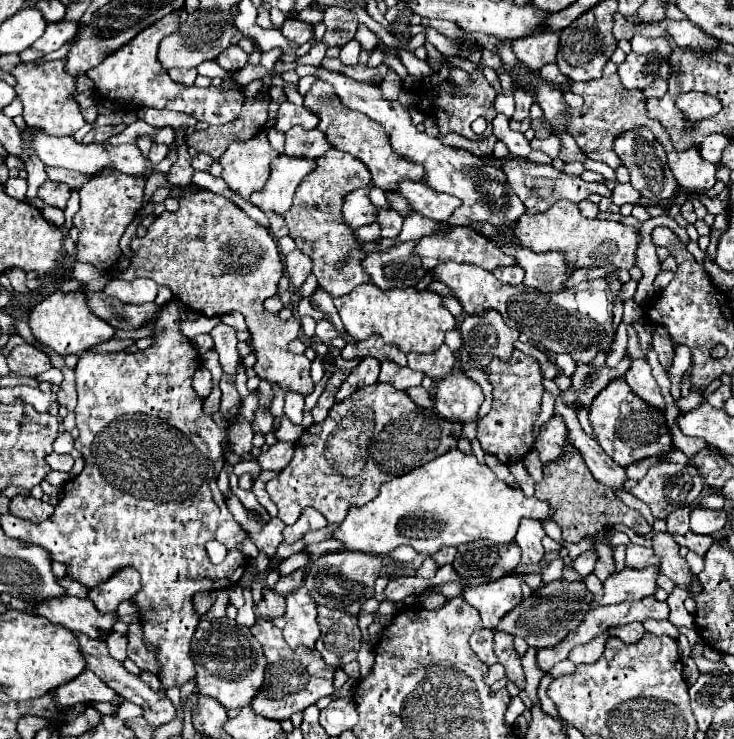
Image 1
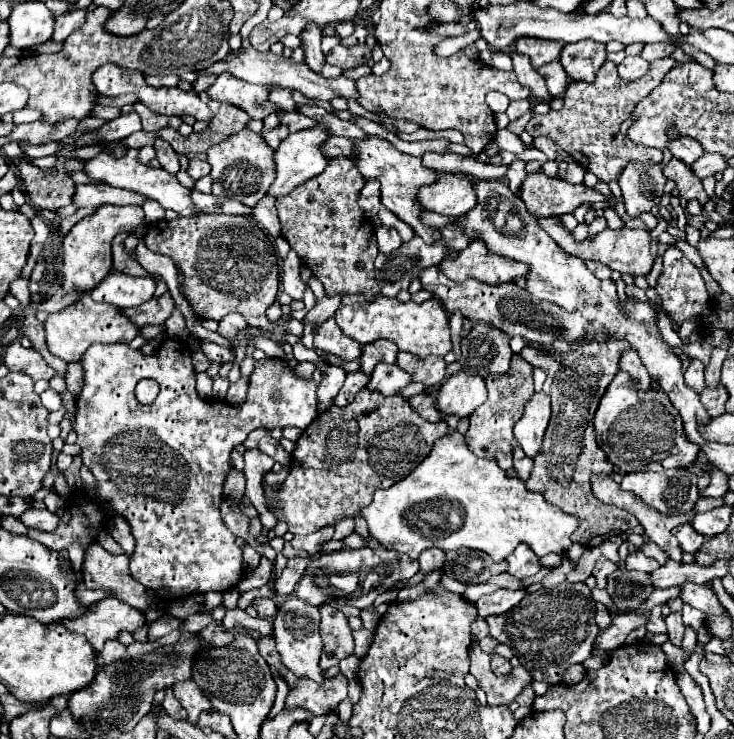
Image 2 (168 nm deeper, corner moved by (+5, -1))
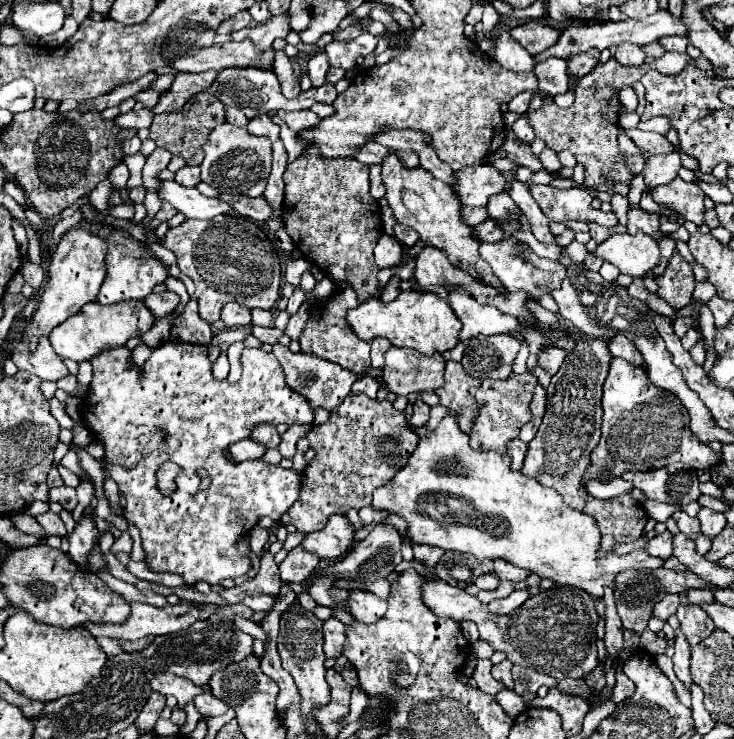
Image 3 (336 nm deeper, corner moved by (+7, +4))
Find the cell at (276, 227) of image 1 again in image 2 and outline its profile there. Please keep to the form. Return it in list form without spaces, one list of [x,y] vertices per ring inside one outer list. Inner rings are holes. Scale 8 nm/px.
[[[270,195],[260,199],[260,203],[252,209],[252,219],[276,239],[276,237],[280,237],[280,221],[278,221],[278,215],[276,215],[274,201],[276,199],[270,197]]]

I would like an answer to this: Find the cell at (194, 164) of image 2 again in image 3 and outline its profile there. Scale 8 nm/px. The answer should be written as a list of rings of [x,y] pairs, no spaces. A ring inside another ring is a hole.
[[[184,166],[176,172],[174,180],[186,188],[194,188],[200,182],[200,168],[198,166]]]

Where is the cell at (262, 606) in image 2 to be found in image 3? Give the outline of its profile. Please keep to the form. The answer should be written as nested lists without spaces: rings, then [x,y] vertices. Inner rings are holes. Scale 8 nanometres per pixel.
[[[248,596],[248,598],[244,598],[244,604],[256,612],[260,612],[260,610],[268,612],[268,610],[272,610],[274,598],[272,596]]]

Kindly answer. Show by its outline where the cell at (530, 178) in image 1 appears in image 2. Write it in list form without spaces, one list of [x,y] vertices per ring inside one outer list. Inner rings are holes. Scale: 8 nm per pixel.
[[[544,171],[530,173],[522,181],[520,199],[534,217],[560,217],[572,213],[582,203],[606,201],[602,193],[584,183],[572,185],[560,177],[544,175]]]

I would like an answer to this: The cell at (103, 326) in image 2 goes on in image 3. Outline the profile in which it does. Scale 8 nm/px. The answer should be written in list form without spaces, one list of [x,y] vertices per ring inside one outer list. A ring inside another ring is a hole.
[[[90,302],[82,308],[82,312],[70,316],[68,322],[56,326],[50,334],[50,342],[60,358],[84,362],[84,360],[92,360],[96,354],[104,350],[124,346],[130,338],[138,338],[140,334],[148,332],[154,320],[156,320],[154,314],[144,306],[144,302],[118,302],[110,306]]]

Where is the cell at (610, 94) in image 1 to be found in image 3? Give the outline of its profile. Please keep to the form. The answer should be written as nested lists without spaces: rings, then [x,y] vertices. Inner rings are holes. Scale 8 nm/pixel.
[[[666,52],[664,56],[656,58],[652,64],[644,66],[632,66],[624,68],[620,66],[614,58],[610,58],[606,64],[598,64],[588,76],[580,78],[574,92],[576,100],[570,108],[562,110],[556,104],[542,104],[538,110],[528,112],[528,122],[534,128],[536,138],[544,140],[548,148],[554,152],[570,150],[584,166],[584,186],[588,190],[596,192],[608,192],[608,194],[628,194],[630,186],[630,172],[620,156],[618,148],[618,90],[622,86],[632,86],[636,80],[640,80],[648,70],[658,70],[662,74],[678,74],[686,64],[694,64],[702,70],[710,70],[710,62],[700,56],[692,60],[688,54],[678,54],[678,52]]]

